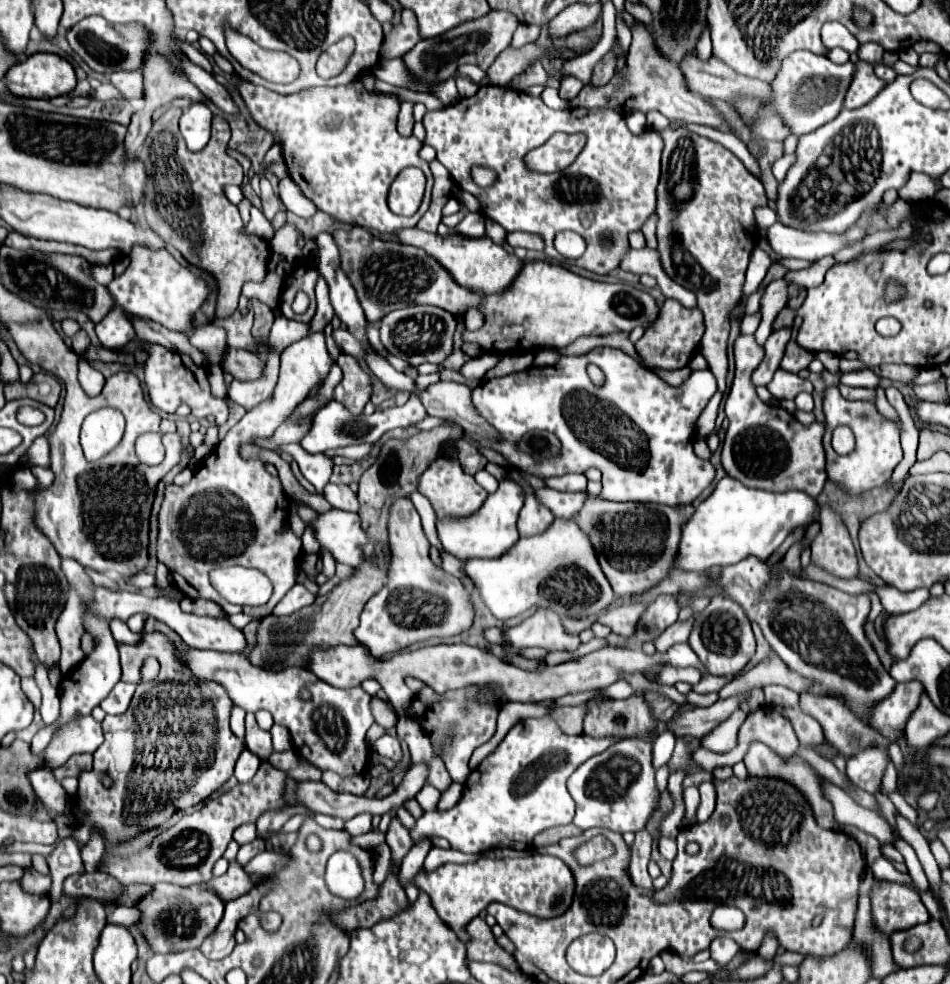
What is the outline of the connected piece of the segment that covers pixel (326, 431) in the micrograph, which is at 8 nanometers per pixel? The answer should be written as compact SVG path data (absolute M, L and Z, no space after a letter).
M432 373L428 375L420 374L416 379L417 389L411 394L410 399L406 405L402 407L392 407L386 411L376 411L372 415L352 415L344 405L340 405L338 401L330 401L328 405L324 405L316 417L314 417L314 425L310 429L310 435L306 435L302 439L302 449L308 453L324 453L330 449L340 449L346 445L354 445L354 443L376 443L382 439L382 435L390 429L396 427L410 427L420 423L426 417L426 409L420 403L419 394L428 385L440 381L440 373Z

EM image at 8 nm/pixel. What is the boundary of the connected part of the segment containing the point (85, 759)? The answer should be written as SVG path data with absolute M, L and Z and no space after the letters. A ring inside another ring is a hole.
M82 753L82 755L72 755L64 765L56 767L52 775L56 777L56 781L62 781L64 777L78 777L80 771L90 771L90 769L92 769L92 755Z

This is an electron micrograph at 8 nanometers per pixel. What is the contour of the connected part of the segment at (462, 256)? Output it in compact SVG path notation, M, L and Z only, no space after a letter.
M418 227L400 229L400 233L396 233L396 237L402 243L410 243L410 245L424 249L426 253L436 257L452 273L452 277L460 285L480 291L484 295L498 293L498 291L506 289L514 281L514 277L518 275L518 271L522 267L522 261L516 255L506 253L502 249L502 245L496 245L490 237L466 237L466 235L454 233L454 231L450 231L448 237L440 237L438 233L428 233Z

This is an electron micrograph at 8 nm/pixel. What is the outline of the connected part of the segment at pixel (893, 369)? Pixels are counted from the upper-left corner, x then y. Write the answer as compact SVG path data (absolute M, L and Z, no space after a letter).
M880 365L880 367L874 367L874 371L884 377L884 379L890 379L892 383L906 383L910 385L912 379L918 375L918 369L916 367L908 367L908 365Z

